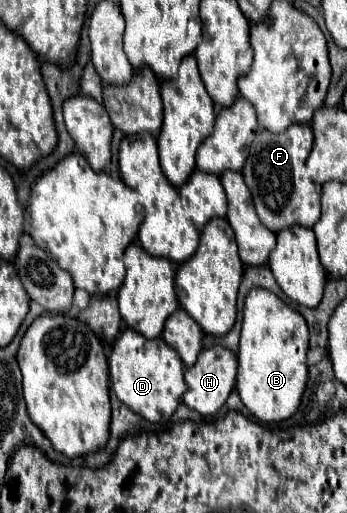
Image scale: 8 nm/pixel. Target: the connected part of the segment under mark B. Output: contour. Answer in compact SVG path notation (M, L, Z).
M252 289L244 305L244 321L238 351L236 389L242 403L260 421L274 423L292 417L306 387L308 367L308 325L306 319L290 309L268 289Z

